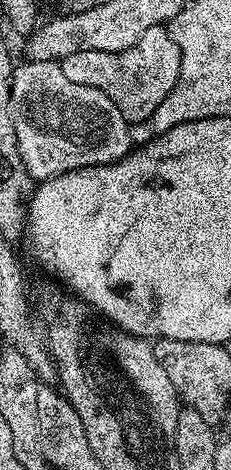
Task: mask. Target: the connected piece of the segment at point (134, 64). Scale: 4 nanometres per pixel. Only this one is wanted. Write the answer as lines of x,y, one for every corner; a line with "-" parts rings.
158,25
149,27
133,47
129,47
120,53
110,53
109,51
77,51
77,55
69,55
61,63
65,76
73,83
81,83
85,87
95,87
98,91
103,91
117,105
117,110
121,111
124,119
130,123
147,121
157,111
157,107
173,91
173,87
179,81
179,68
181,67
181,51
177,43
173,43
170,28

